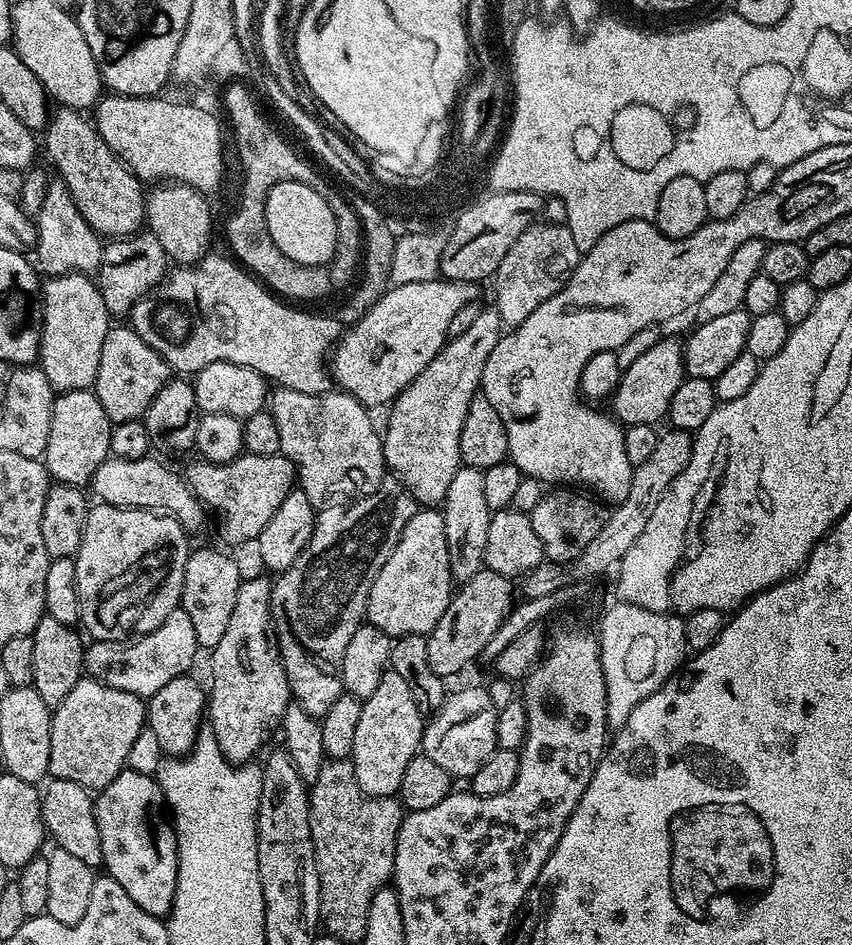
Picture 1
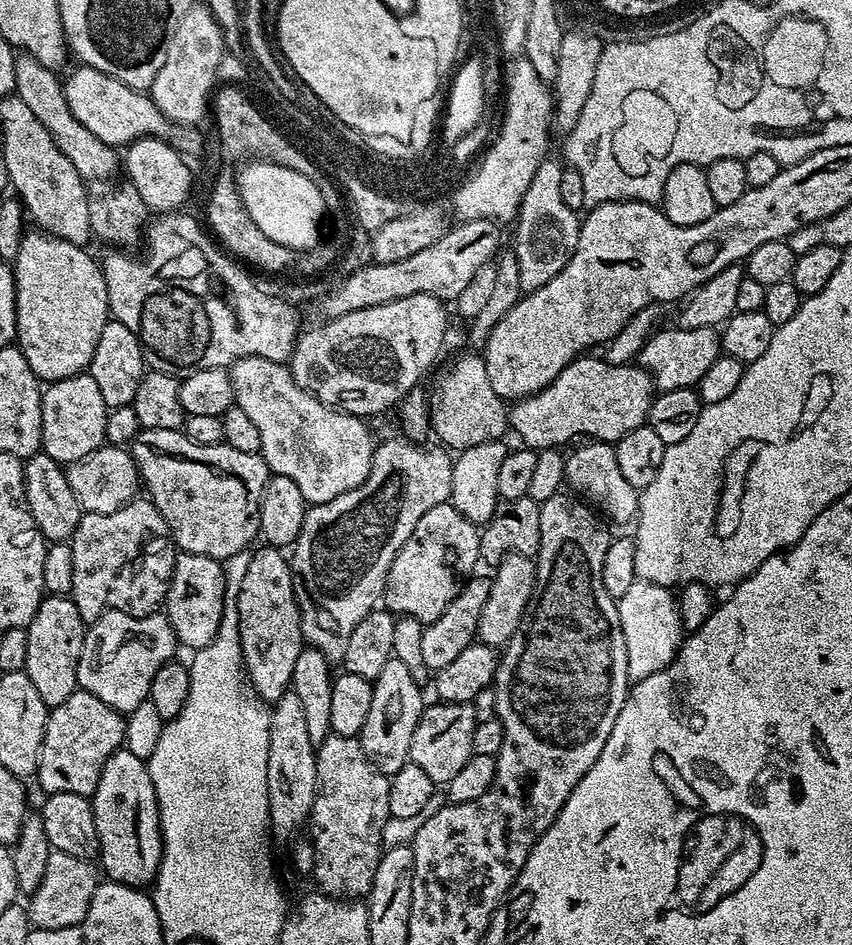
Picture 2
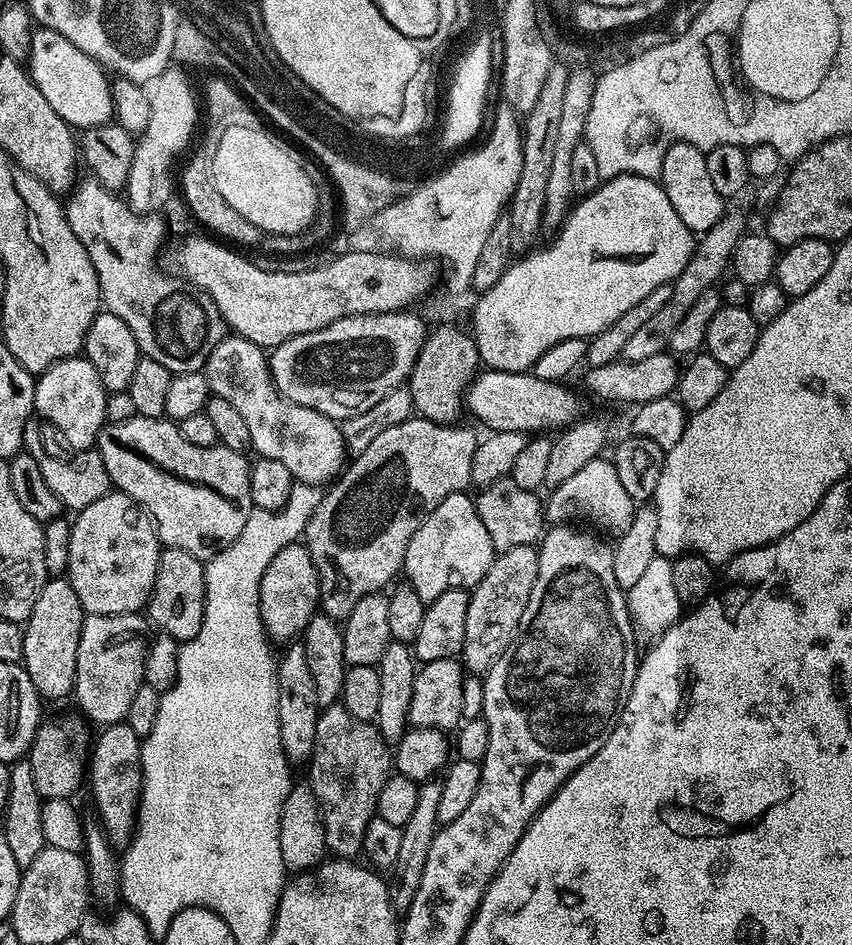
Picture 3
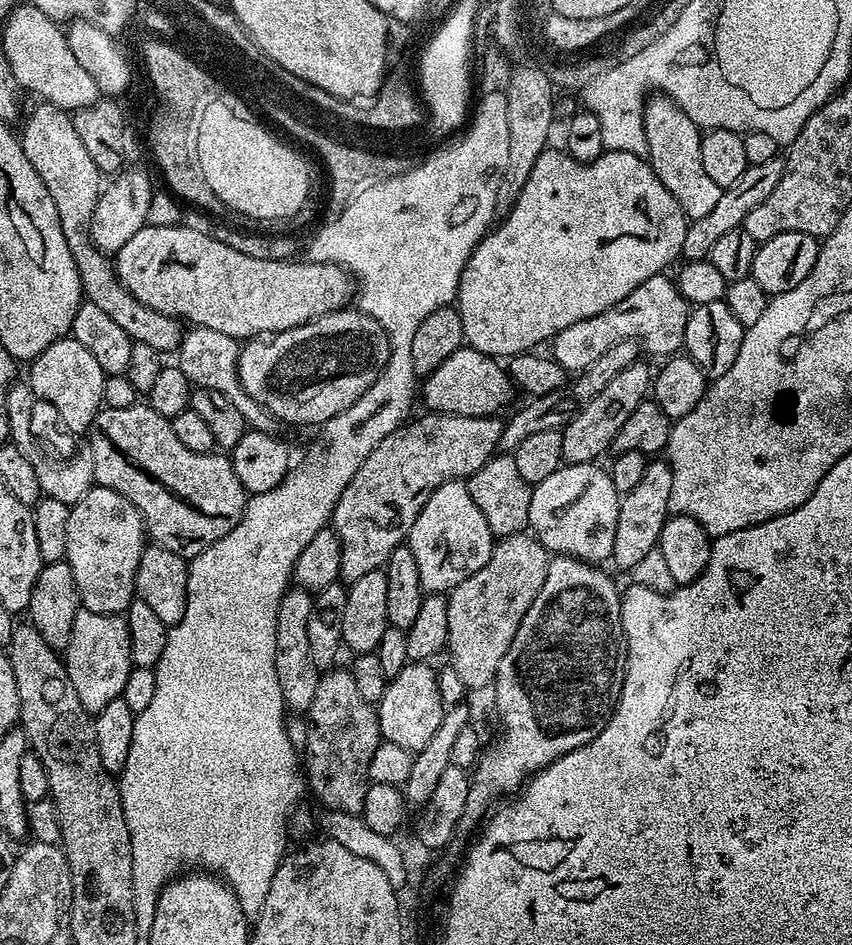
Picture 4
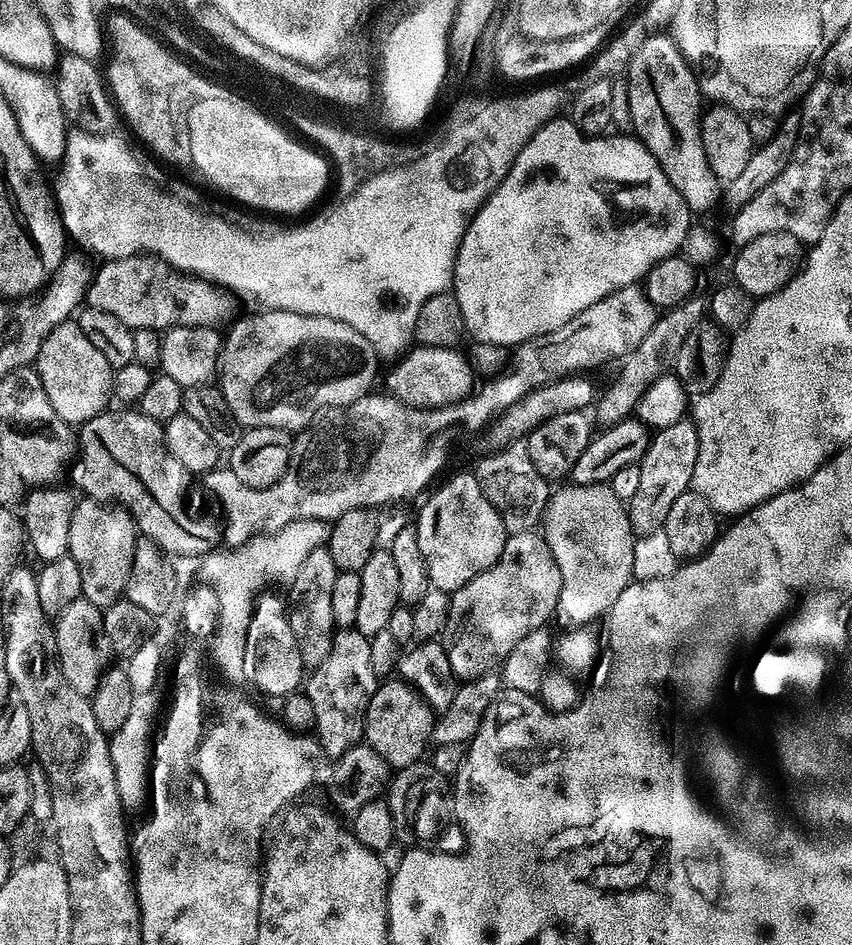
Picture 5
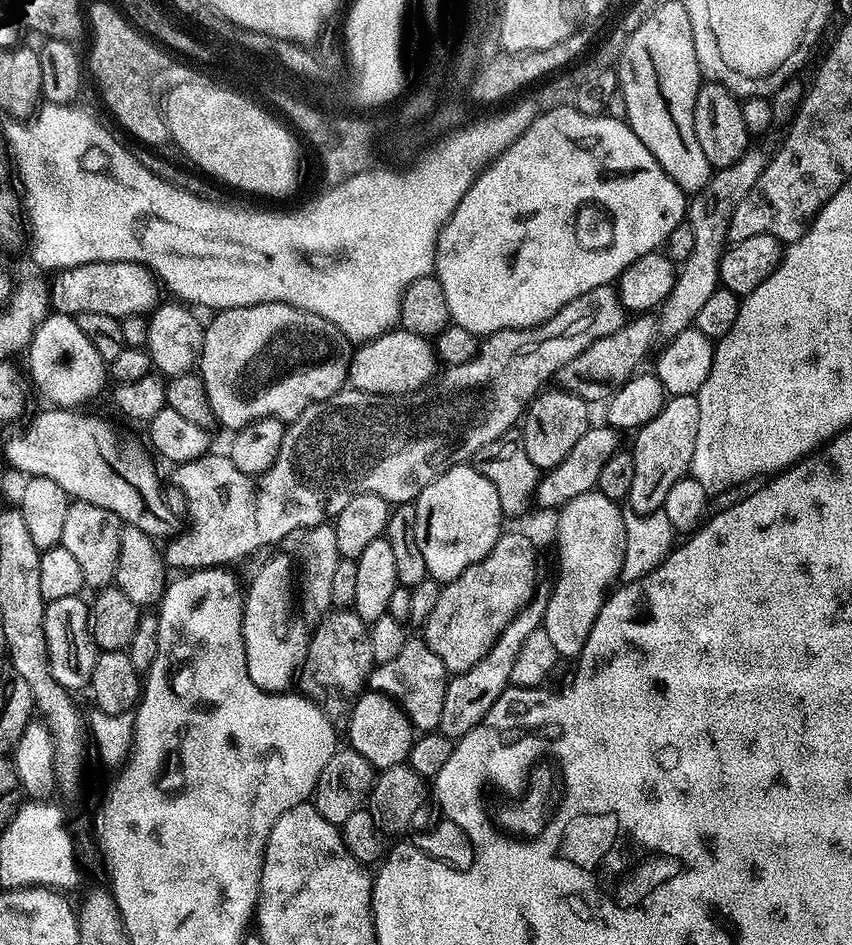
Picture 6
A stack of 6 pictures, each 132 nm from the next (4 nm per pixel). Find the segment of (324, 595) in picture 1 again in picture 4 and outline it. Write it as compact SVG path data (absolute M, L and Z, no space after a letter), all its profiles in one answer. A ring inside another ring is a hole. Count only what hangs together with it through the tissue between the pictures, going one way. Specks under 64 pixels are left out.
M424 415L428 416L391 432L372 451L334 506L330 527L340 543L340 574L345 581L381 571L392 551L407 541L430 494L446 482L475 474L500 445L504 424L496 416Z

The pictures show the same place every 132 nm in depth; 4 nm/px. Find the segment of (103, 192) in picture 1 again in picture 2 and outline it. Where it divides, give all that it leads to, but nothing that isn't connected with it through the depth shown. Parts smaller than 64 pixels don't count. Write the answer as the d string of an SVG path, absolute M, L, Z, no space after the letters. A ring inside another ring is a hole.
M19 53L16 58L15 95L20 96L22 102L26 102L29 110L38 117L38 122L42 122L46 130L50 130L50 134L58 142L58 148L62 150L62 154L66 154L66 158L70 158L70 162L74 162L74 170L78 170L82 179L86 182L108 179L111 181L113 179L111 176L116 171L119 173L122 168L122 160L117 149L111 144L102 142L98 134L90 134L90 130L82 126L82 122L74 116L66 102L61 77L56 76L59 75L53 69L42 66L42 62L38 62L32 55Z

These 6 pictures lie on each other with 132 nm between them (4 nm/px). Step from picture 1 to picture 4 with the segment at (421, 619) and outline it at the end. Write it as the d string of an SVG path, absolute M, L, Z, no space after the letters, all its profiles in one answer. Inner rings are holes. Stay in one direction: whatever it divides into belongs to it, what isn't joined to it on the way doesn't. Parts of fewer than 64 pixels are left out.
M451 480L430 494L410 530L406 546L414 554L414 562L418 562L418 578L422 578L425 593L447 594L490 562L493 543L490 526L486 526L482 510L470 498L467 483Z

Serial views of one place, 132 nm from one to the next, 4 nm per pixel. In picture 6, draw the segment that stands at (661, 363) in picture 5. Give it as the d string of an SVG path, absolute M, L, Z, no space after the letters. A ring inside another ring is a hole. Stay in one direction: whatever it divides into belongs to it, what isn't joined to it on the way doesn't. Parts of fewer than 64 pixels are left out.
M760 144L749 146L734 162L734 166L726 166L713 171L711 178L702 186L702 190L691 193L686 213L686 223L694 230L694 250L690 250L690 258L679 265L676 274L676 285L672 287L670 294L661 305L658 319L660 321L660 336L671 338L682 334L682 330L693 327L698 318L699 311L710 294L721 287L720 283L720 259L724 256L724 250L728 244L728 227L730 218L734 218L734 210L738 210L738 202L746 198L746 194L762 178L762 170L766 170L770 159L770 148Z

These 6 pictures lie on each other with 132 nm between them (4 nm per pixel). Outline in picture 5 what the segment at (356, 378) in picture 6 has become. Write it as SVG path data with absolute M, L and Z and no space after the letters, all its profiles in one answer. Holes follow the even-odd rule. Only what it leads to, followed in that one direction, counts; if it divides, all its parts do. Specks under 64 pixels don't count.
M413 347L391 365L387 391L415 408L444 408L465 400L474 391L474 373L467 355L456 348Z

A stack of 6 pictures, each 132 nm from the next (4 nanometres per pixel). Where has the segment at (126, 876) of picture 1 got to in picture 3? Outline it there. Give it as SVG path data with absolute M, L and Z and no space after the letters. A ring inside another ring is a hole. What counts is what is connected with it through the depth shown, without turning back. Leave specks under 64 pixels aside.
M121 722L118 724L109 724L107 726L101 727L99 729L100 737L95 737L94 743L90 748L90 763L87 765L86 772L90 777L90 784L92 780L92 800L96 803L96 812L100 815L100 820L98 820L99 827L103 828L105 836L108 837L108 841L112 844L113 848L117 850L127 849L132 833L136 831L136 818L140 810L140 792L144 789L144 783L142 782L142 758L140 757L140 746L142 743L142 738L138 734L134 734L134 730L130 730L130 726L127 722Z

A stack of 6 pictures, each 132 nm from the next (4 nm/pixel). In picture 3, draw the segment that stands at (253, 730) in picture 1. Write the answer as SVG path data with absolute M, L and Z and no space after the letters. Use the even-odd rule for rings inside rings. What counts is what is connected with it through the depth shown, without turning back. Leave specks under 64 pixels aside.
M303 543L288 544L274 556L274 562L266 566L260 587L260 613L269 641L280 646L295 641L303 633L304 627L318 614L320 608L320 579Z

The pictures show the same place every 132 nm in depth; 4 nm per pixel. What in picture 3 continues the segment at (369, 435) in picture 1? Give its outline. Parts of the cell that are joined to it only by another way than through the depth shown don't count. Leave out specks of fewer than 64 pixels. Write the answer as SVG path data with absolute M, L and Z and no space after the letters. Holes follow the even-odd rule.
M225 335L224 340L214 346L202 371L208 379L209 393L226 398L226 402L238 409L239 416L250 430L257 457L265 456L284 463L293 481L301 484L324 486L341 475L346 464L343 427L326 414L298 406L284 397L272 381L272 369L265 349L241 336Z

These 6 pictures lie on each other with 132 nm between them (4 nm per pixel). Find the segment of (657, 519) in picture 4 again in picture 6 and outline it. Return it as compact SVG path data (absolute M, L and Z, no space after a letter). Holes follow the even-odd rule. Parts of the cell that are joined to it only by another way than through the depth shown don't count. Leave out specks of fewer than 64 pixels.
M673 396L665 399L662 410L654 414L646 426L635 429L636 441L630 445L630 451L634 458L634 482L630 485L630 494L626 504L633 512L659 512L666 502L666 494L670 494L674 482L685 479L689 475L694 458L694 442L698 438L698 402L695 396Z

